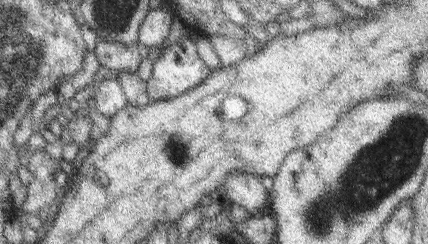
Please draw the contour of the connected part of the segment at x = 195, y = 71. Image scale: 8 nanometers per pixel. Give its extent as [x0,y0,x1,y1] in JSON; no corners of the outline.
[146,38,211,101]

